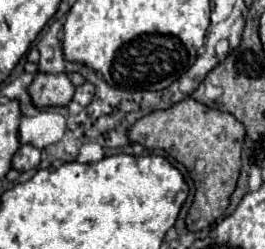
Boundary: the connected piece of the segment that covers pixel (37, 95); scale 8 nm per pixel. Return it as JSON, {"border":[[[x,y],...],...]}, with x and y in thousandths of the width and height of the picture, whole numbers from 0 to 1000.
{"border":[[[143,293],[113,341],[113,390],[136,430],[219,430],[257,422],[279,382],[279,341],[257,301]]]}

